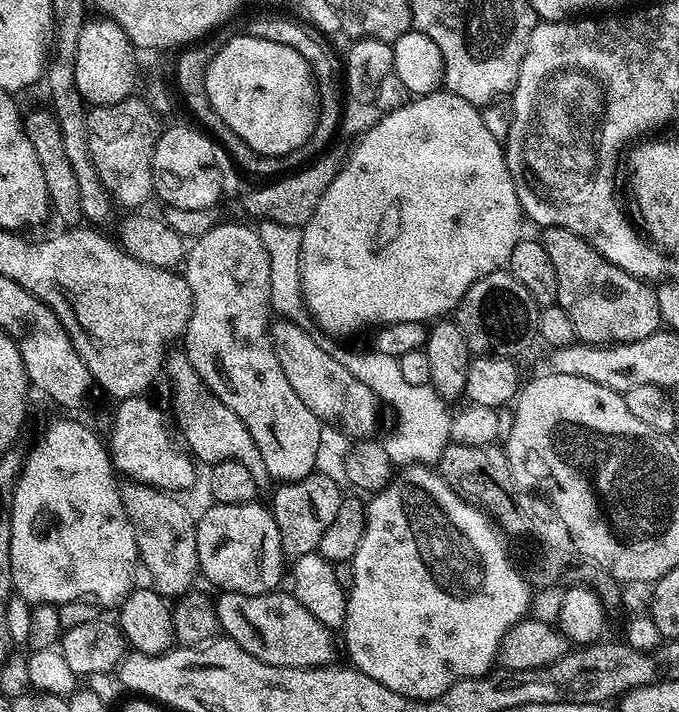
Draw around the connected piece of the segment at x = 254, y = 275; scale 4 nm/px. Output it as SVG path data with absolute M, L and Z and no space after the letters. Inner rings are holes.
M217 223L208 233L197 236L196 239L191 241L182 261L182 275L192 295L192 313L188 318L187 326L184 327L182 337L182 351L188 357L190 366L194 366L194 370L198 372L198 378L202 378L202 382L206 382L208 389L222 402L226 402L226 406L230 406L230 410L234 410L234 414L238 414L238 418L242 418L246 430L250 430L250 438L254 438L254 446L258 446L258 451L262 453L262 458L266 462L266 470L273 481L289 484L306 478L310 473L316 471L315 458L318 453L321 422L303 404L302 398L298 398L298 394L294 394L294 389L290 387L290 382L286 382L286 374L282 374L282 366L278 366L278 358L274 354L274 346L270 335L270 319L268 320L268 314L270 315L273 311L270 294L270 259L267 258L266 249L259 238L257 229L252 226L247 228L244 224Z

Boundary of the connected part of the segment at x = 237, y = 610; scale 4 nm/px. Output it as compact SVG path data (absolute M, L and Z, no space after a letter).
M277 590L253 596L221 591L215 601L221 633L242 646L246 654L258 658L258 662L283 668L323 668L335 661L332 660L336 656L333 629L318 622L291 591Z

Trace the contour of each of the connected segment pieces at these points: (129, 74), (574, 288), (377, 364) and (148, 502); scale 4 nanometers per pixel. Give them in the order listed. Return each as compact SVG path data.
M107 18L96 19L100 20L89 19L82 26L82 32L78 34L78 54L74 62L74 78L78 82L78 90L82 94L82 98L89 105L120 103L137 91L135 90L136 82L138 83L136 49L114 21Z
M546 228L539 233L540 245L550 254L550 263L556 275L556 303L570 318L574 326L577 341L582 344L629 344L642 338L650 338L650 334L661 331L662 321L658 306L657 293L647 288L645 281L639 276L631 276L614 262L610 262L594 246L590 246L574 230L565 228Z
M375 350L369 352L339 353L343 366L369 387L381 403L393 408L398 420L394 432L383 441L384 449L392 464L398 468L432 466L439 463L442 450L450 443L450 420L447 403L441 399L430 384L413 385L403 379L397 357L384 355Z
M124 482L120 484L122 506L136 539L136 555L139 563L148 571L151 587L165 598L179 598L198 580L197 517L183 504L179 495L151 488L149 484Z

